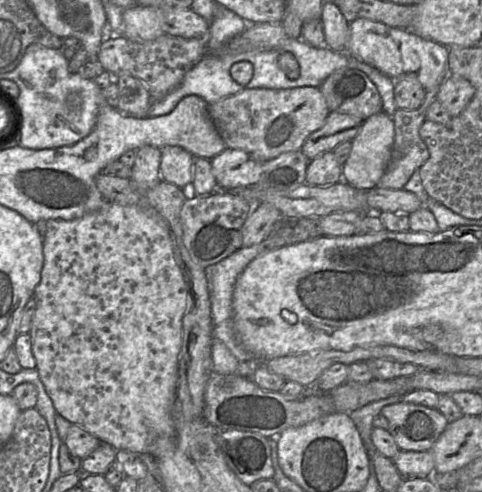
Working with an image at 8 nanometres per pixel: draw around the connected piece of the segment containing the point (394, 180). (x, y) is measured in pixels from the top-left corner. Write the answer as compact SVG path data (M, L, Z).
M439 86L426 89L424 101L417 109L396 109L392 116L394 123L394 143L390 160L376 187L393 190L402 189L412 176L413 172L419 169L429 158L429 150L421 139L419 130L423 122L426 120L427 108L437 99L438 90Z

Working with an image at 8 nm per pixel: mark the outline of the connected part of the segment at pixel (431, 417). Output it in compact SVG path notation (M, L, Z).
M398 402L384 406L380 413L389 422L388 431L401 451L428 451L448 425L437 409Z

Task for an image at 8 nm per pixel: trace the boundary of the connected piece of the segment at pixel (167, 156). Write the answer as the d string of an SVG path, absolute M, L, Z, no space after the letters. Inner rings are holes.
M179 146L161 148L160 177L182 189L189 189L192 182L194 156Z

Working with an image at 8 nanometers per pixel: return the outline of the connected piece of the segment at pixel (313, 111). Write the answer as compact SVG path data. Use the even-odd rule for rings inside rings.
M319 87L244 89L208 104L210 118L227 148L240 149L262 161L300 150L307 137L321 128L330 112Z

